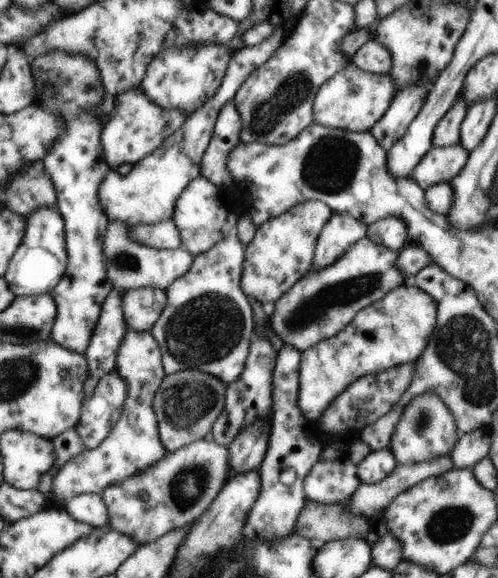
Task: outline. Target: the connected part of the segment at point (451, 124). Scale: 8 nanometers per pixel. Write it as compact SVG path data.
M459 98L437 123L432 138L433 147L453 146L460 142L460 126L467 112L467 104Z

